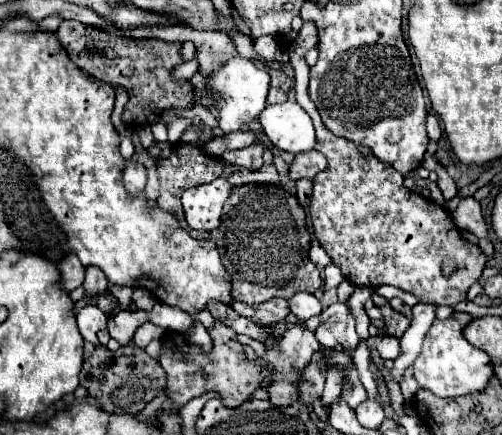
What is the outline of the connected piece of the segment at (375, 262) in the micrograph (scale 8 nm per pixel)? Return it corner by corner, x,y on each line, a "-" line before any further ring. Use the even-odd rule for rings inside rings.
304,21
298,39
290,45
290,63
296,71
294,75
294,91
296,91
296,101
308,111
308,115
314,121
316,127
316,151
320,151
328,159
328,169
318,173
314,177
314,189
312,189
312,203
310,203
310,217
314,225
314,235
320,243
320,247
332,257
336,265
340,265
344,277
360,287
380,287
380,285
392,285
402,291
408,291
416,295
422,303
430,305
448,305
456,307
460,301
466,301
466,291
470,289
472,283
476,283
482,275
482,269
486,265
486,259
480,251
478,245
466,241
452,221
452,215
436,205
434,201
422,197
420,193
414,193
402,185
404,177
396,173
390,165
378,161
376,157
362,157
354,143
342,137
336,137
330,133
322,119
320,113
316,111
314,103
308,97
308,63
304,59
304,53
312,49
318,43
318,33
316,25
312,21
-
446,259
452,259
458,267
452,275
442,273
442,263

